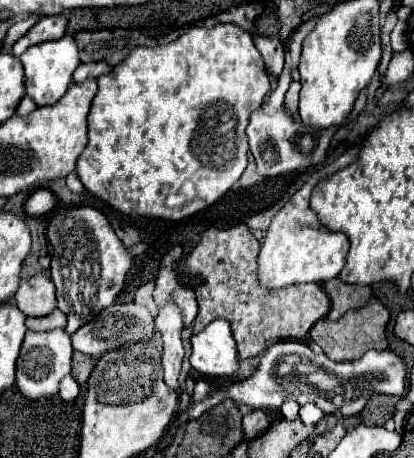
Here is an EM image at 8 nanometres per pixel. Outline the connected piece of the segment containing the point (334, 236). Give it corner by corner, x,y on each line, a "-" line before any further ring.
362,142
356,144
354,148
350,148
348,152
344,152
332,164
314,172
308,178
308,182
272,218
272,224
266,232
266,238
264,238
260,254
258,254
258,284
262,288
278,290
278,288
286,288
290,284
300,284
300,282
318,282
320,284
320,282
326,282
340,274
342,266
346,264
348,238
344,234
324,230
324,226
316,218
316,214
310,210
310,196
312,196
314,186
320,180
346,168
352,160
356,160
360,148
362,148

